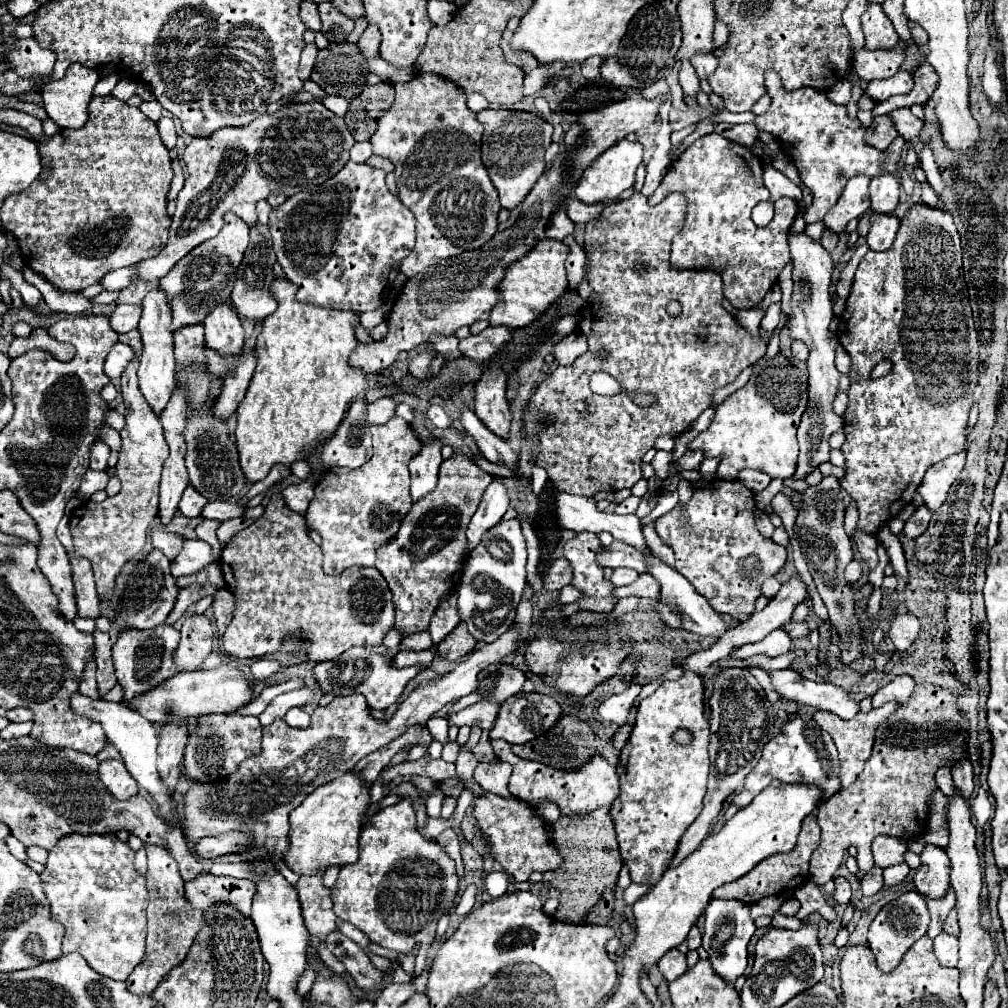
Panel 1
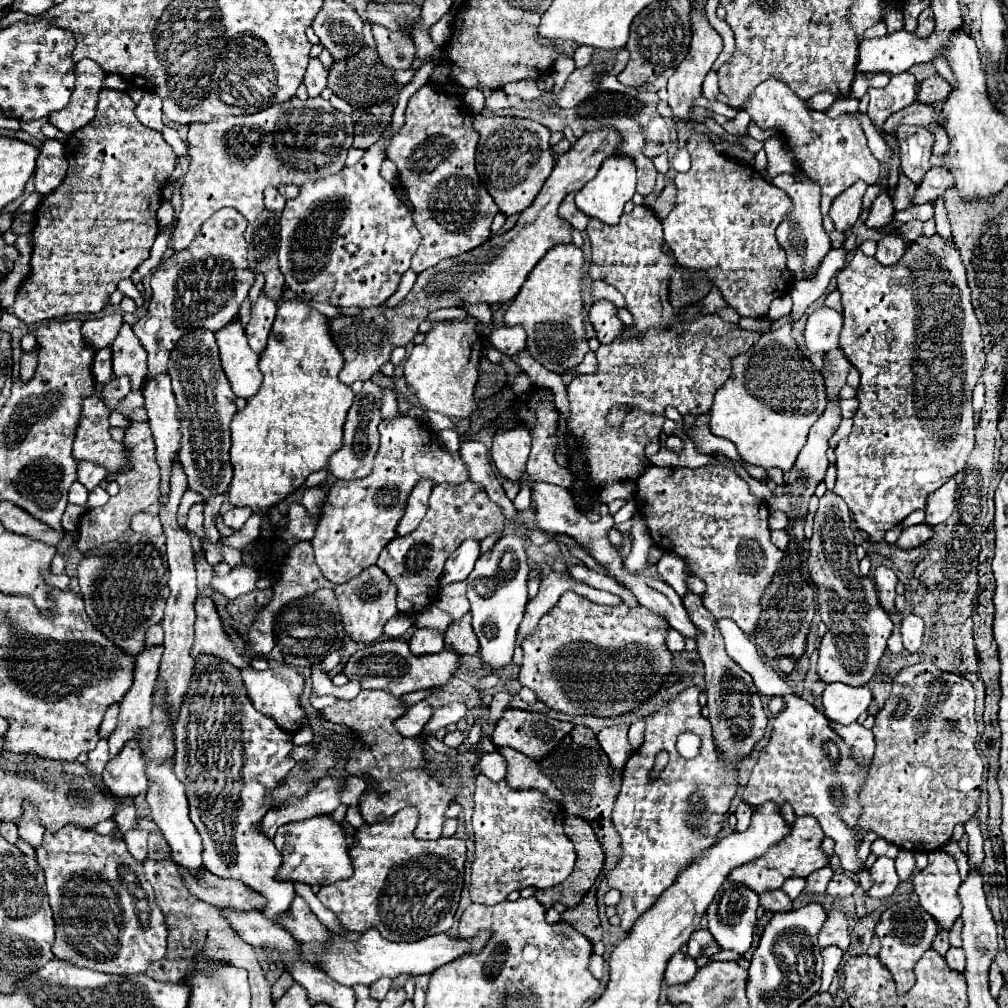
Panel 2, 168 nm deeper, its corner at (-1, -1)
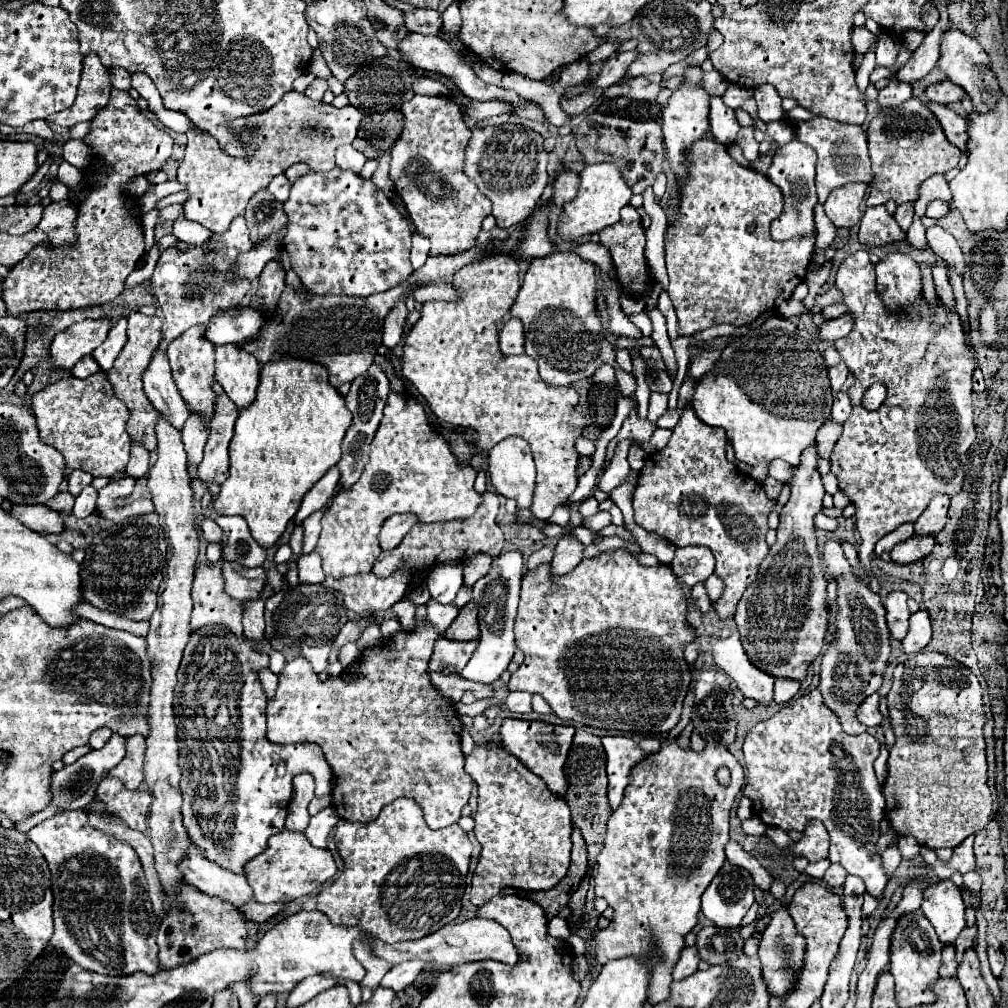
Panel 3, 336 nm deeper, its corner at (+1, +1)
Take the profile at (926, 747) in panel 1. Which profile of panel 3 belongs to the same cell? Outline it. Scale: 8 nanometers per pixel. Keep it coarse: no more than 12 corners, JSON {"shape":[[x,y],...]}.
{"shape":[[917,653],[887,695],[899,835],[955,849],[989,823],[983,689]]}

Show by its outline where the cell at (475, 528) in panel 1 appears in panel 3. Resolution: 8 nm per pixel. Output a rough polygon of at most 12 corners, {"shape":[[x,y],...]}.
{"shape":[[439,563],[427,577],[431,599],[451,603],[461,563]]}

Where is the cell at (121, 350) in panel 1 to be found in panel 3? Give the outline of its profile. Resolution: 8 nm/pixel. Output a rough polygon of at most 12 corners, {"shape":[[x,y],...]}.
{"shape":[[91,355],[73,367],[75,377],[89,377],[101,367]]}

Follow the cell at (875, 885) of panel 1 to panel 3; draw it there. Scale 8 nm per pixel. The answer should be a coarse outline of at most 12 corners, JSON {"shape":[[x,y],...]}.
{"shape":[[897,845],[881,853],[883,869],[887,875],[893,875],[899,867],[901,851]]}

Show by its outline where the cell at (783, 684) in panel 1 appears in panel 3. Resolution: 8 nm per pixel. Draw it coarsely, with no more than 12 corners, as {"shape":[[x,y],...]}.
{"shape":[[871,695],[857,709],[857,719],[867,727],[883,725],[879,695]]}

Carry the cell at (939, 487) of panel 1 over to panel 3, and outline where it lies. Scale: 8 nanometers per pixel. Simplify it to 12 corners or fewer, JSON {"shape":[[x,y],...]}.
{"shape":[[947,495],[933,497],[913,523],[915,535],[937,535],[947,523]]}

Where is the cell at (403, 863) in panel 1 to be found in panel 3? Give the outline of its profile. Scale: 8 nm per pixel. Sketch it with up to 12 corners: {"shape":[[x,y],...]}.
{"shape":[[411,799],[339,821],[343,873],[317,909],[360,928],[369,1001],[415,941],[461,911],[473,843]]}

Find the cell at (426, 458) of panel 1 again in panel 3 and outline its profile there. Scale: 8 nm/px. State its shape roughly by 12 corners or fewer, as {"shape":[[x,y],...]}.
{"shape":[[415,515],[389,517],[379,533],[381,549],[393,549],[417,523]]}

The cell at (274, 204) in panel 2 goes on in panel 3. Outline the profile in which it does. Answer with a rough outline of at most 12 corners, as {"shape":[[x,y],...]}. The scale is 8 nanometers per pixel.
{"shape":[[285,173],[273,177],[267,187],[281,203],[289,197],[291,181]]}

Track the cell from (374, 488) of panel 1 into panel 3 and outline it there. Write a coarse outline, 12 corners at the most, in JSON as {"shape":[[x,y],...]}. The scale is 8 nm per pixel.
{"shape":[[391,391],[369,463],[335,495],[315,551],[325,575],[371,573],[381,525],[473,517],[423,405]]}

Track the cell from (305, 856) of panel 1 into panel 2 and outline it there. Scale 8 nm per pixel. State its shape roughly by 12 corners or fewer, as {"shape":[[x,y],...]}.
{"shape":[[331,815],[285,823],[277,877],[331,885],[353,875]]}

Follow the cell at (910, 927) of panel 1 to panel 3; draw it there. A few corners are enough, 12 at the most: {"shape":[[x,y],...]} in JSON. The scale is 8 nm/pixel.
{"shape":[[923,913],[905,915],[891,939],[901,1007],[937,999],[943,945]]}

